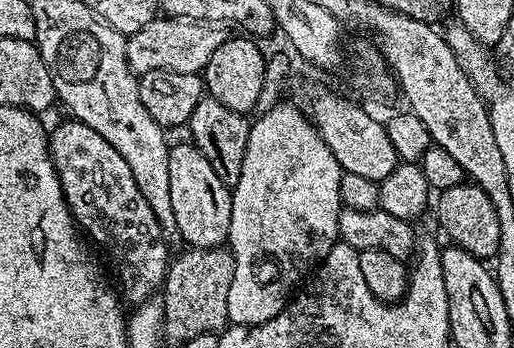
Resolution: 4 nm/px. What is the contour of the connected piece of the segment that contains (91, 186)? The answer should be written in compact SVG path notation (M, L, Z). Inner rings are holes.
M66 121L55 131L50 131L49 141L51 159L67 207L80 231L107 253L119 277L118 289L122 297L128 303L131 301L132 307L140 306L160 293L167 276L169 247L163 238L163 230L157 216L153 216L153 208L149 208L145 196L141 196L141 188L137 188L137 180L133 180L133 172L129 172L129 164L125 164L121 152L117 152L105 136L89 128L89 124Z

